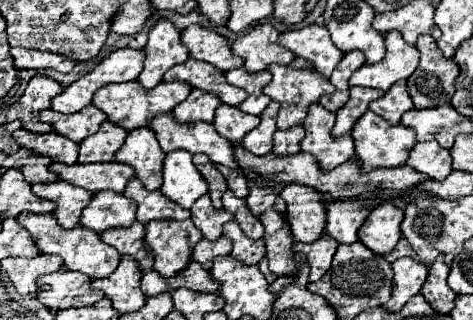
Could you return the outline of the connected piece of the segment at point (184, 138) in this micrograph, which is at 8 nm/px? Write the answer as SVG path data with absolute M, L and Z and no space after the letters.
M156 114L150 122L150 128L154 130L160 148L164 152L172 152L176 148L188 150L190 154L206 154L214 164L224 164L228 168L240 170L240 166L234 160L232 144L222 138L216 128L208 122L190 122L180 124L174 120L174 114Z

